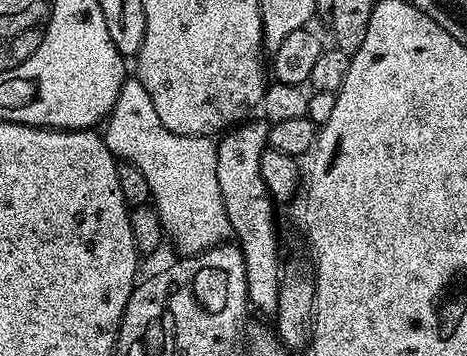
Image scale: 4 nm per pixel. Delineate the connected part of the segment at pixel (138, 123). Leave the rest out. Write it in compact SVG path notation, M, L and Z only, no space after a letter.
M136 79L123 81L120 95L112 107L109 117L104 122L104 140L106 146L113 151L115 158L130 162L140 169L147 180L150 198L155 211L160 215L162 228L174 240L174 245L182 255L197 255L214 245L223 244L231 236L228 215L225 214L221 201L220 185L217 182L217 144L213 136L189 137L176 135L168 131L160 123L160 115L156 115L156 107L152 107L152 99L148 99L148 91Z

